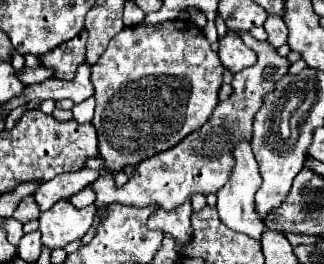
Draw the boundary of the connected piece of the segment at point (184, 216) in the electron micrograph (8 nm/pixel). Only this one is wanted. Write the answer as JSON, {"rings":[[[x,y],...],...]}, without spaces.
{"rings":[[[187,200],[183,206],[179,206],[179,210],[175,210],[175,214],[167,214],[165,210],[157,210],[147,226],[151,226],[151,230],[161,230],[161,232],[169,232],[175,238],[175,244],[187,244],[191,240],[193,228],[191,228],[191,200]]]}

